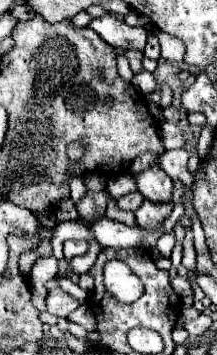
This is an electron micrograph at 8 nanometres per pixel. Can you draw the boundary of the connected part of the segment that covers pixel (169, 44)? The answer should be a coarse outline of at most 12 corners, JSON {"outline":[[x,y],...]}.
{"outline":[[158,32],[164,60],[182,60],[182,42]]}

